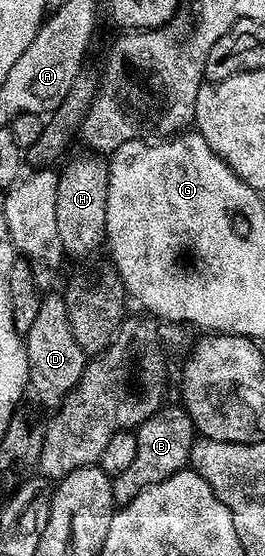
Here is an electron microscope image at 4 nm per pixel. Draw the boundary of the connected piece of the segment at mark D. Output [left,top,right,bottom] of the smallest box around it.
[23,294,87,409]

